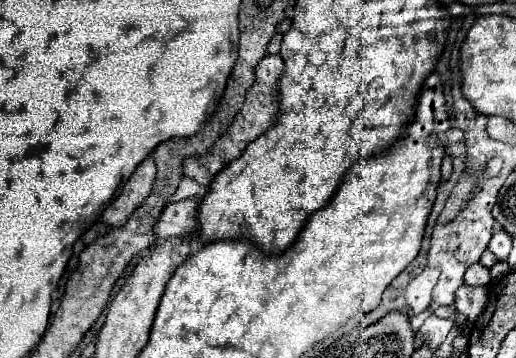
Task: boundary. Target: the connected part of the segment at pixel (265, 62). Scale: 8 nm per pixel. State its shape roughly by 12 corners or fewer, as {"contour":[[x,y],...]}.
{"contour":[[265,56],[241,116],[201,158],[187,178],[209,186],[247,144],[275,122],[283,60]]}

